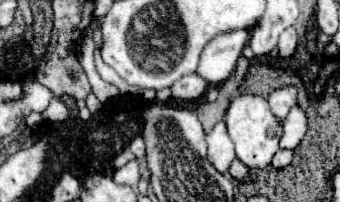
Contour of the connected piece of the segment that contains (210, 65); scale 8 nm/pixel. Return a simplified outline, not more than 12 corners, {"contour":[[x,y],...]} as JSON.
{"contour":[[249,31],[215,37],[201,53],[197,73],[223,83],[249,41]]}

